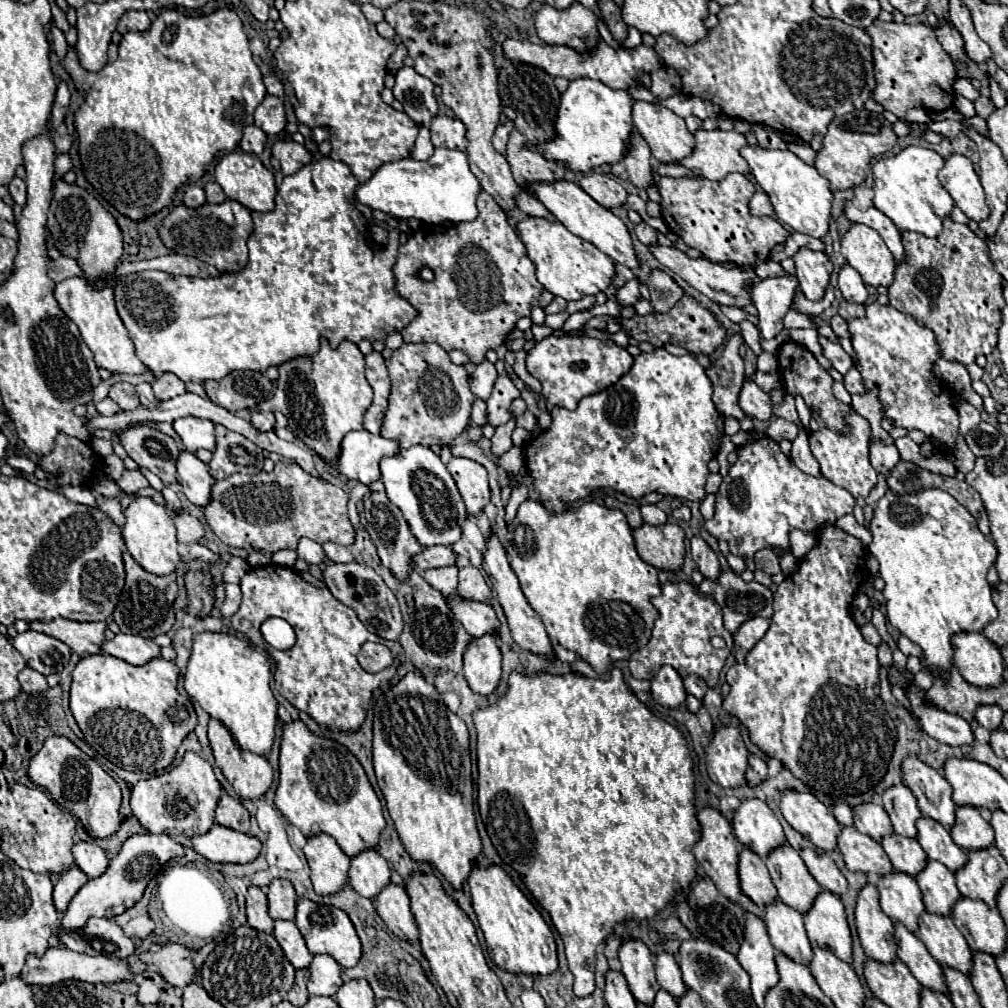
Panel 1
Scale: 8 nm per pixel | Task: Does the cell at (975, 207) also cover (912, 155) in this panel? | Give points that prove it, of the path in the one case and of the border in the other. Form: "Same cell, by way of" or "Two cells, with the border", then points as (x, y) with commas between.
Two cells, with the border (944, 160), (944, 166), (939, 170), (938, 179), (943, 188), (949, 193), (949, 196), (955, 201), (955, 206)

